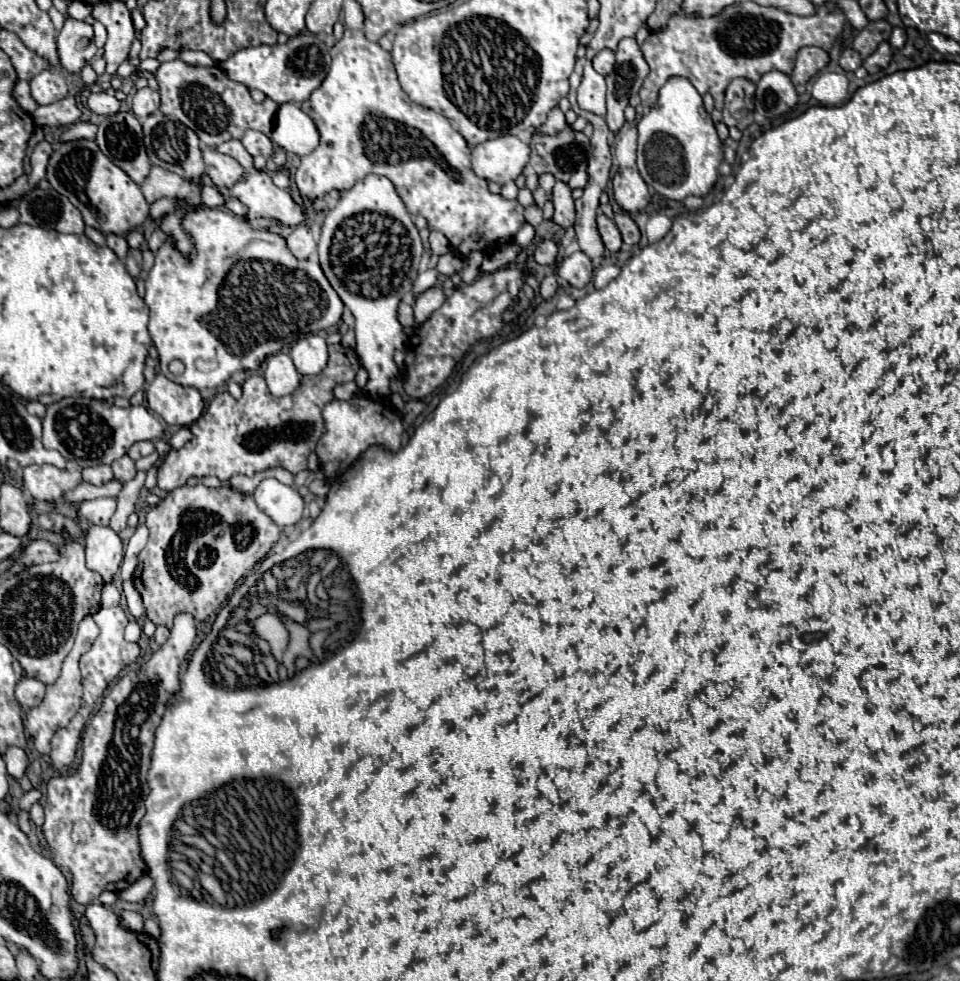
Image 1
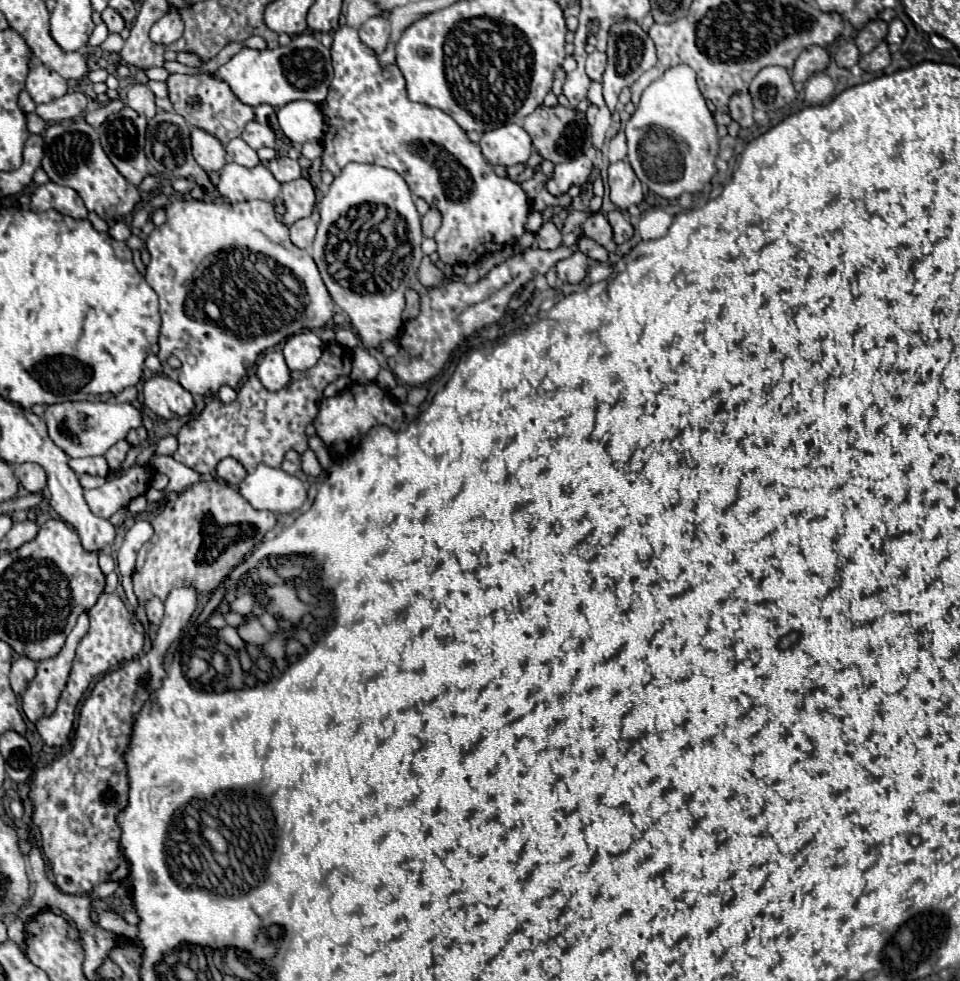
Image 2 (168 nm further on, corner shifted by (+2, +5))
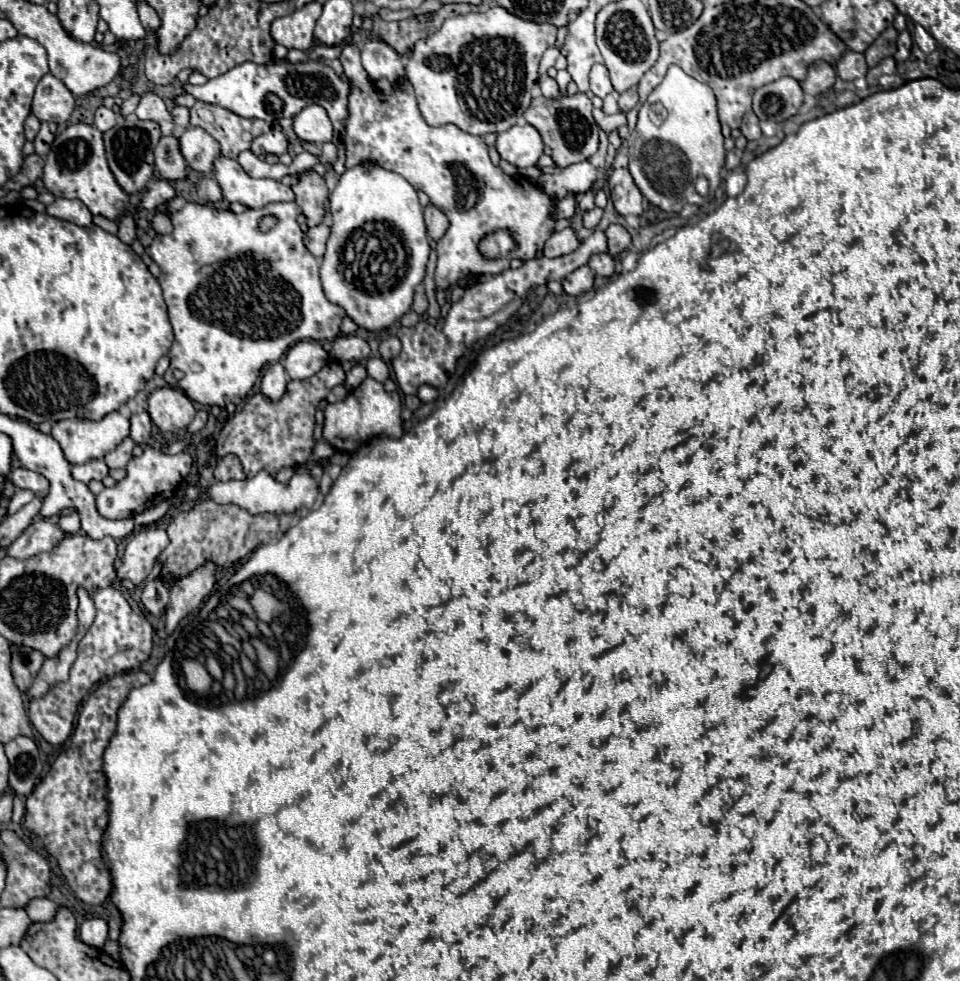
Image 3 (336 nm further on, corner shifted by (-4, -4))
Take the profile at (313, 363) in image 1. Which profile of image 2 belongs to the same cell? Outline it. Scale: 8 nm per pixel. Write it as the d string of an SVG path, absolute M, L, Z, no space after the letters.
M303 331L287 339L283 347L283 355L287 367L291 371L305 371L311 369L323 353L323 341L313 331Z

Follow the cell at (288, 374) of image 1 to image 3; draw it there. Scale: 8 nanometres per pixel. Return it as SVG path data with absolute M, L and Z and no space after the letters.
M281 362L269 364L261 378L261 392L271 400L281 400L281 396L285 394L287 382L289 382L289 378L287 378L283 364Z

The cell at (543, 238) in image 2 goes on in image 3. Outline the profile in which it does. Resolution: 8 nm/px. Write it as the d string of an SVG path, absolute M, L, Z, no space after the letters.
M565 228L561 232L553 232L551 238L545 242L543 248L543 256L547 258L555 258L555 256L565 256L573 250L579 248L579 240L575 236L575 232L571 228Z

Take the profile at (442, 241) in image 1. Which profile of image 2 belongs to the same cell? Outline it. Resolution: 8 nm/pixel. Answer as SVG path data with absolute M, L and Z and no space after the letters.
M431 207L431 209L423 215L421 223L423 223L423 235L425 235L425 237L433 237L435 231L441 227L441 213Z

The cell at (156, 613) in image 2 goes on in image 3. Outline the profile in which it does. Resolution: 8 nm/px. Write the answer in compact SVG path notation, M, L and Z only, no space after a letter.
M153 578L147 582L147 586L143 588L141 594L141 602L145 606L145 610L153 616L163 614L163 610L169 604L169 590L165 588L165 584L159 578Z

